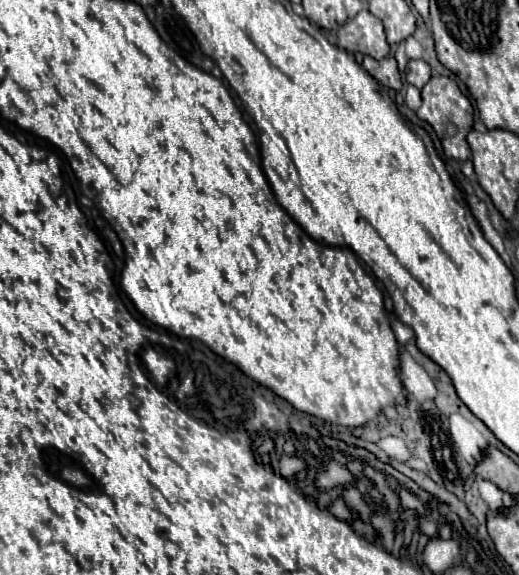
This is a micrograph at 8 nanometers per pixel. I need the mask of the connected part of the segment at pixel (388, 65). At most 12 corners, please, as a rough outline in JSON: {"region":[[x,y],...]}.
{"region":[[393,56],[361,64],[383,86],[401,90],[401,78]]}

